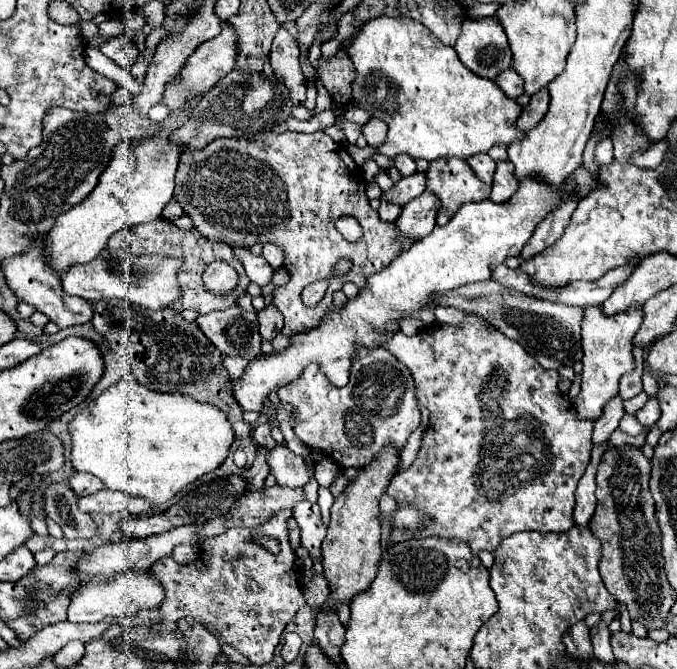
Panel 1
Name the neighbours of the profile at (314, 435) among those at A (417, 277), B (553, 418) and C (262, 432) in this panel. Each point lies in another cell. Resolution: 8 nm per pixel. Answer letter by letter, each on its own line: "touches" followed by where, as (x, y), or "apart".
A: touches (324, 372)
B: touches (406, 367)
C: apart

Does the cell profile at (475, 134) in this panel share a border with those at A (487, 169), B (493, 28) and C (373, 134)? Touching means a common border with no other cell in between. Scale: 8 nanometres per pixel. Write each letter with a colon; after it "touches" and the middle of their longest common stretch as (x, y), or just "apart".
A: touches (476, 153)
B: touches (468, 67)
C: touches (386, 130)

